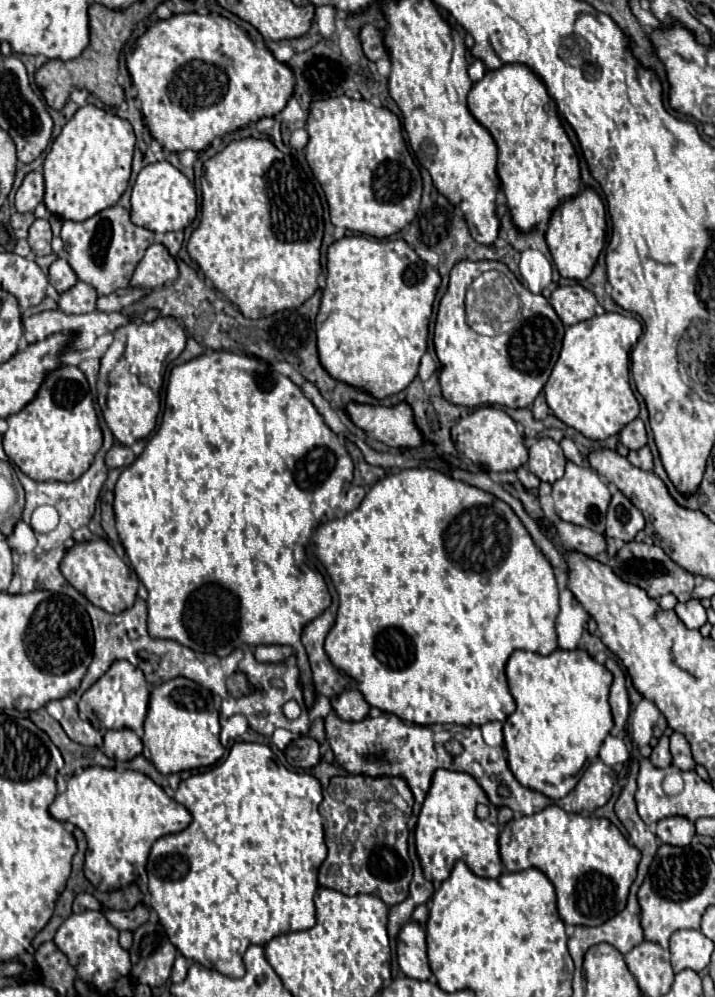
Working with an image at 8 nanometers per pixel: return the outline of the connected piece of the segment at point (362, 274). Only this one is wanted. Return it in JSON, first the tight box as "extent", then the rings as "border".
{"extent":[317,235,441,399],"border":[[[359,235],[335,241],[327,251],[327,287],[323,289],[317,313],[317,349],[323,367],[349,385],[383,399],[403,391],[419,371],[419,361],[427,351],[429,319],[441,275],[427,265],[409,245],[390,258],[382,258]]]}

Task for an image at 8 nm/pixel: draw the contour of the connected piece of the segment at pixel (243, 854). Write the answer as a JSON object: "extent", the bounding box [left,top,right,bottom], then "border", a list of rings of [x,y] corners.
{"extent":[147,743,327,977],"border":[[[235,743],[231,747],[229,757],[215,765],[211,771],[199,773],[199,775],[191,775],[189,779],[181,781],[179,789],[175,791],[175,801],[185,805],[192,815],[191,825],[181,831],[181,833],[173,833],[173,835],[165,835],[161,839],[157,839],[151,847],[151,855],[149,855],[149,863],[147,863],[147,873],[149,873],[149,905],[155,909],[165,933],[169,935],[171,943],[187,957],[193,959],[201,965],[207,965],[207,961],[211,963],[213,969],[217,969],[219,973],[227,975],[227,977],[243,977],[245,975],[245,965],[243,965],[243,953],[247,951],[249,945],[265,945],[269,943],[273,937],[277,935],[285,935],[285,933],[293,933],[293,931],[305,931],[311,929],[315,925],[315,905],[313,905],[313,897],[319,889],[317,883],[317,873],[319,867],[327,855],[327,847],[325,847],[325,833],[323,833],[323,825],[321,825],[321,817],[319,817],[319,803],[323,801],[321,795],[321,785],[313,775],[307,773],[295,773],[289,771],[277,757],[275,753],[261,743]]]}

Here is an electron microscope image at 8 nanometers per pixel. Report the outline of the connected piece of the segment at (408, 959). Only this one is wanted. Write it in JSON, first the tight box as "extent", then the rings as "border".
{"extent":[397,921,431,981],"border":[[[409,921],[409,925],[401,929],[397,937],[397,961],[399,961],[401,971],[411,979],[427,981],[431,977],[425,929],[419,923]]]}

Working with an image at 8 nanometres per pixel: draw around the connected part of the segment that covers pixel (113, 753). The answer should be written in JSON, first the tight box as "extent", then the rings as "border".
{"extent":[105,729,143,761],"border":[[[131,729],[121,731],[107,731],[105,733],[105,755],[117,761],[131,761],[133,757],[141,755],[143,743]]]}

